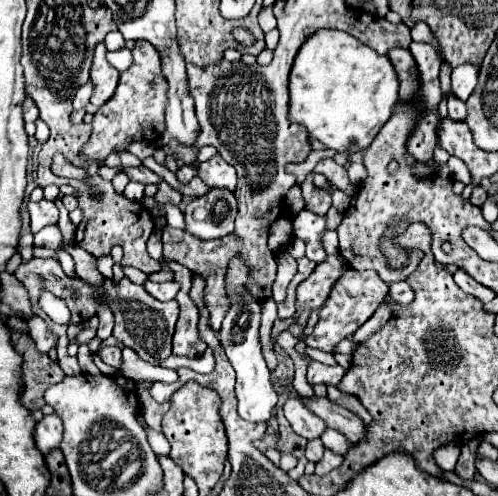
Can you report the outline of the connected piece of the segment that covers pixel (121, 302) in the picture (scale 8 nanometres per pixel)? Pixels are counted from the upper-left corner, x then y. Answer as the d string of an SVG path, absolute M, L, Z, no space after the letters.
M123 277L119 283L113 283L111 279L105 279L103 285L103 301L113 309L115 313L115 331L113 335L125 343L125 347L133 349L139 359L159 365L161 359L167 359L171 355L171 339L179 315L177 301L155 301L141 285L131 283L127 277Z

